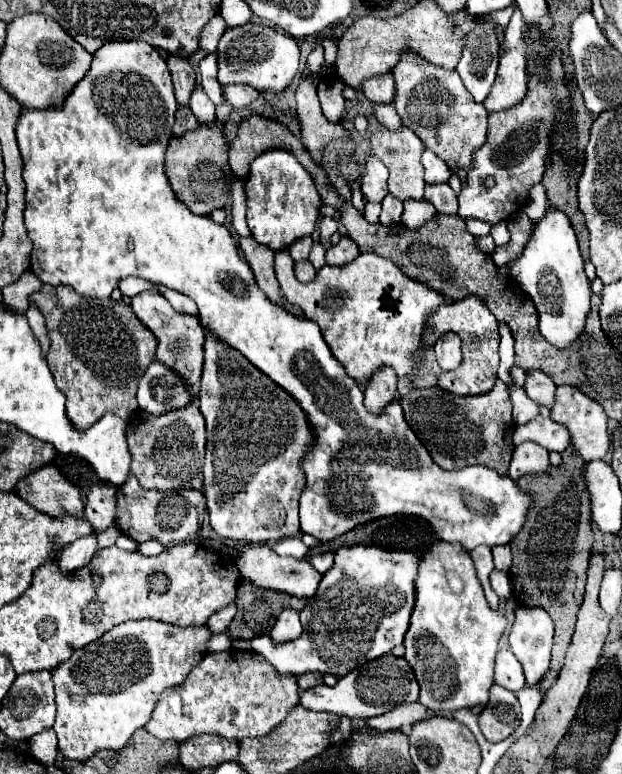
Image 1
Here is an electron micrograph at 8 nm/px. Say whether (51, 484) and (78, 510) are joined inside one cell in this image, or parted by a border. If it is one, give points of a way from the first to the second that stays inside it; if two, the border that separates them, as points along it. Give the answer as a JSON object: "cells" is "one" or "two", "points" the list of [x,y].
{"cells":"one","points":[[71,490]]}

